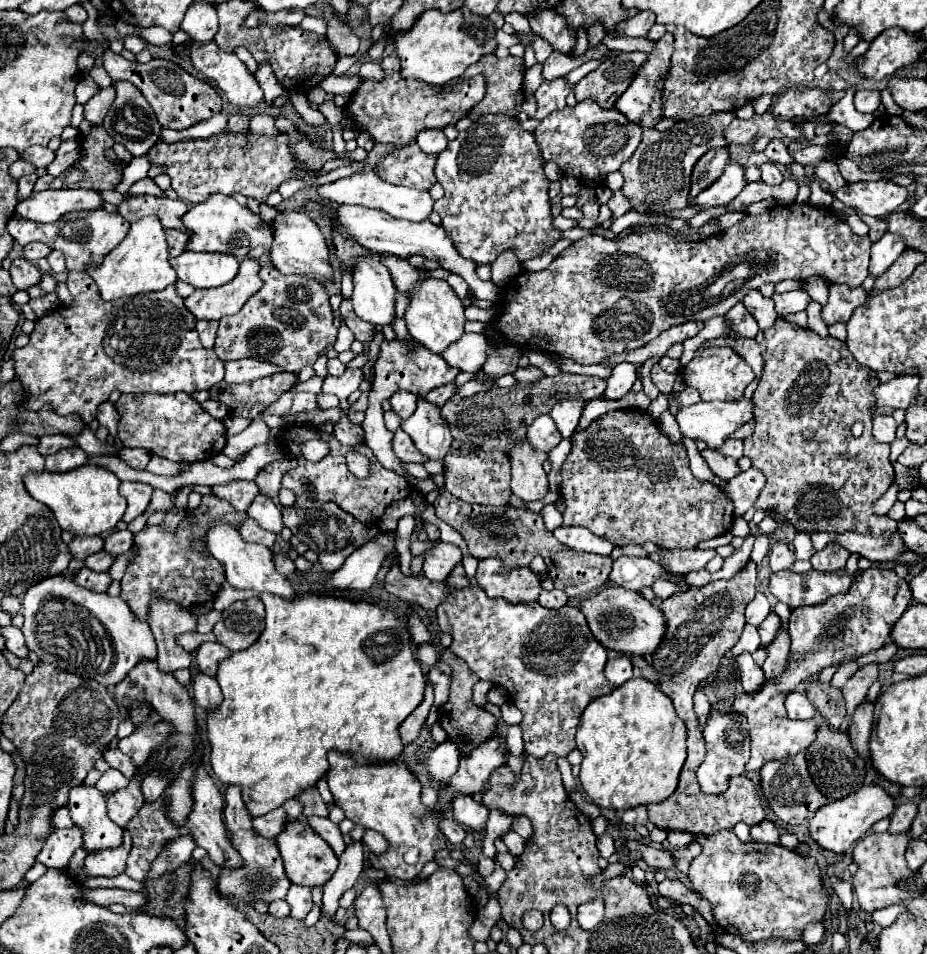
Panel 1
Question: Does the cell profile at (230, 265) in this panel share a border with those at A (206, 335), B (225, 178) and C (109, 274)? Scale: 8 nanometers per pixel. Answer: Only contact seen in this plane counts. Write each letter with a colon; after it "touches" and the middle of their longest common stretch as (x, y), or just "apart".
A: apart
B: apart
C: touches (173, 269)

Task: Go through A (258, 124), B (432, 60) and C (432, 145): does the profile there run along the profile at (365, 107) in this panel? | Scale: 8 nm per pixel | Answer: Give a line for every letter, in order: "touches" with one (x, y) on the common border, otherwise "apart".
A: apart
B: touches (412, 77)
C: touches (427, 129)

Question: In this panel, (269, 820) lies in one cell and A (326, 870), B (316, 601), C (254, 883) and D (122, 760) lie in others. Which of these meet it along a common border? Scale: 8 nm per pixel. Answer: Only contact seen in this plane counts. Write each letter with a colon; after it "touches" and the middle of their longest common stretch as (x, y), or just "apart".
A: touches (284, 828)
B: touches (267, 812)
C: touches (258, 833)
D: apart

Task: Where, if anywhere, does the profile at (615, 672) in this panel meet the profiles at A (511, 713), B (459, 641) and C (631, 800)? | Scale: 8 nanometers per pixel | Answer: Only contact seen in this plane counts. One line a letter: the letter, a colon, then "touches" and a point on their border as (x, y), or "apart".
A: apart
B: touches (605, 676)
C: touches (623, 682)

